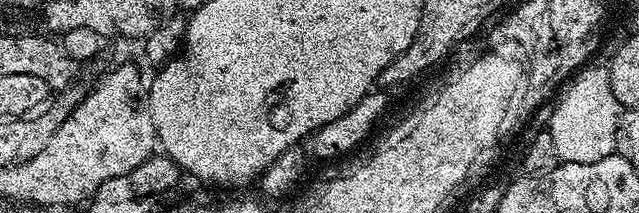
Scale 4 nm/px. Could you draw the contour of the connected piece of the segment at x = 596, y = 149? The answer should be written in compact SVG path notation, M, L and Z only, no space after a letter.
M588 68L579 70L578 76L571 82L573 85L553 107L552 118L546 125L546 132L554 139L554 151L561 162L594 163L603 157L613 156L616 148L616 128L622 107L616 102L608 82L607 68Z

